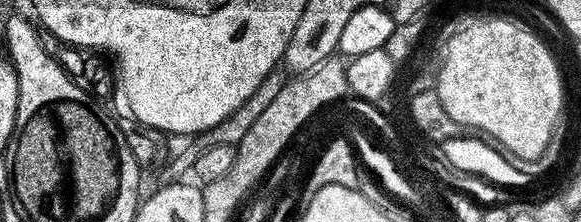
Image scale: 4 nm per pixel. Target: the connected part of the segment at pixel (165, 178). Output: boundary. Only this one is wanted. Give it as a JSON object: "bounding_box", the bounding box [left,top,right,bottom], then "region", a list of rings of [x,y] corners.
{"bounding_box":[136,69,289,203],"region":[[[273,69],[271,74],[269,74],[267,78],[259,84],[255,93],[251,94],[247,102],[243,102],[243,106],[235,110],[235,112],[225,118],[223,122],[219,122],[218,126],[213,126],[211,130],[198,133],[195,136],[171,134],[168,140],[169,158],[160,168],[151,168],[142,171],[141,177],[139,178],[138,189],[136,191],[138,203],[147,201],[148,198],[157,194],[159,190],[165,188],[167,185],[184,179],[186,177],[184,175],[188,175],[192,171],[192,168],[195,162],[197,162],[199,156],[206,151],[223,145],[236,147],[239,141],[243,140],[247,131],[251,130],[252,123],[254,123],[256,119],[263,114],[264,110],[267,110],[268,106],[271,106],[272,99],[279,94],[280,90],[283,90],[283,86],[286,84],[288,79],[289,74],[286,69]]]}

